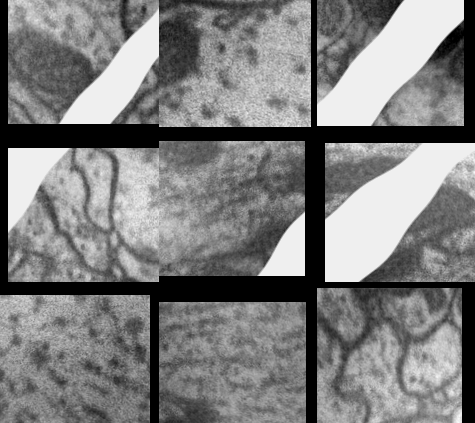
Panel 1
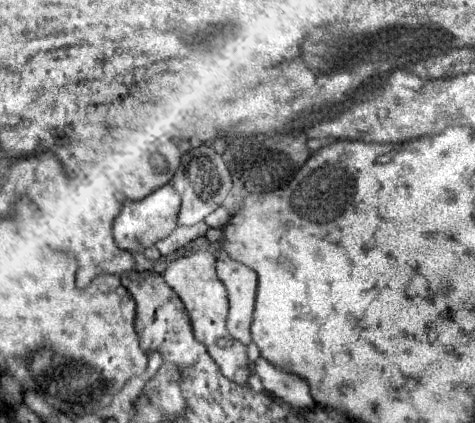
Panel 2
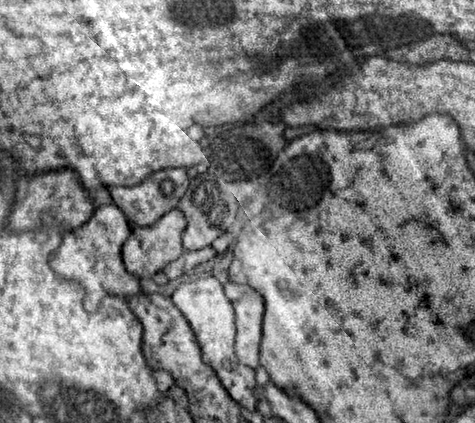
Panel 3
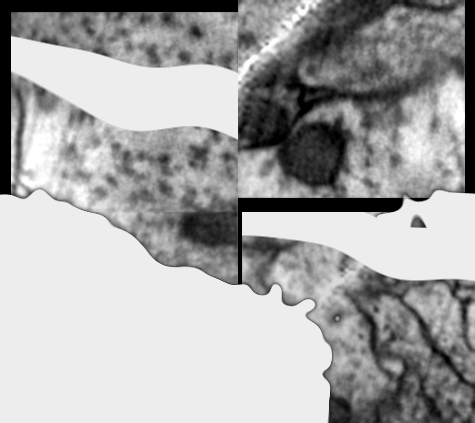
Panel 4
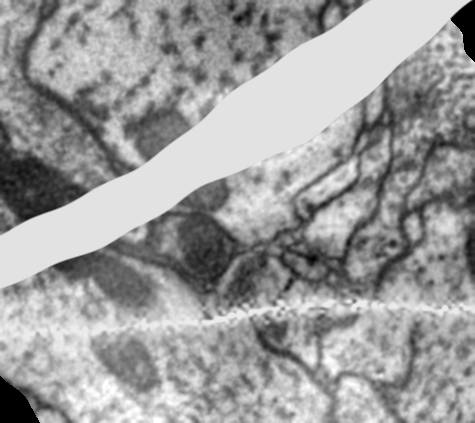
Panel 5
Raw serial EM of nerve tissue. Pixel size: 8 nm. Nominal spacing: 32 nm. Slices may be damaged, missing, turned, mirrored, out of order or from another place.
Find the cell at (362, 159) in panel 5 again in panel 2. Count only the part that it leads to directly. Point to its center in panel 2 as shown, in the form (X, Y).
(194, 279)

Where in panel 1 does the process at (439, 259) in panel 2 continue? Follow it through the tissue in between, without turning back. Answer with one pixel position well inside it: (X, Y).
(91, 324)

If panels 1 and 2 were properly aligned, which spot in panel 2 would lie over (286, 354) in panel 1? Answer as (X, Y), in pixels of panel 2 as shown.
(142, 68)

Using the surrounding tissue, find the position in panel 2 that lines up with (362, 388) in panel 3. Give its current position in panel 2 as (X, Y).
(355, 364)

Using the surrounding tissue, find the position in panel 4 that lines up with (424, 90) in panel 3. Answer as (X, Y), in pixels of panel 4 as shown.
(446, 36)

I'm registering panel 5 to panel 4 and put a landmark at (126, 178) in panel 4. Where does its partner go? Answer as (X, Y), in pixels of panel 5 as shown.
(257, 3)

